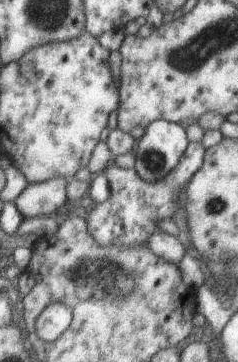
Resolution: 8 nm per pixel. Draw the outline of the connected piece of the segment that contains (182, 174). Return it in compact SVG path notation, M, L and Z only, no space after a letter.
M190 143L185 149L182 159L179 159L175 169L169 171L163 179L157 181L145 181L135 171L135 168L124 168L118 165L109 165L106 178L109 181L110 197L97 203L93 209L87 212L87 233L91 239L97 241L101 247L117 245L119 249L135 249L141 245L149 245L151 235L159 227L157 223L168 217L172 220L179 210L179 195L184 185L190 183L190 179L201 169L205 157L203 143Z

